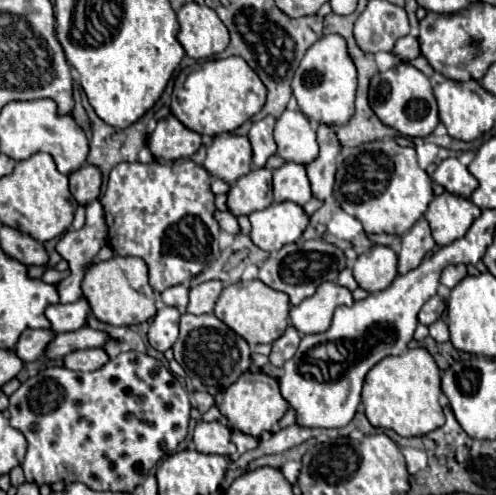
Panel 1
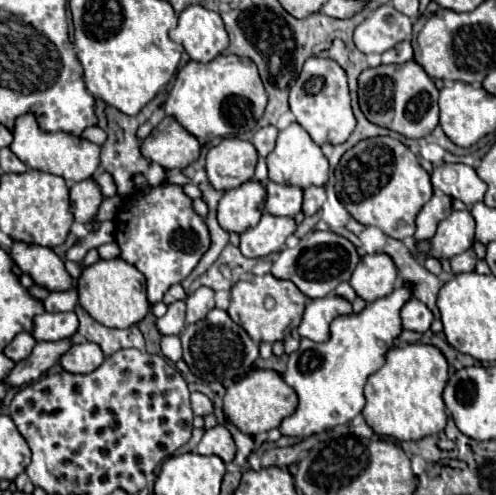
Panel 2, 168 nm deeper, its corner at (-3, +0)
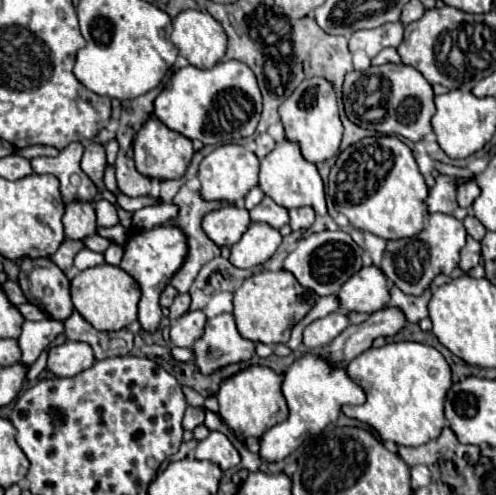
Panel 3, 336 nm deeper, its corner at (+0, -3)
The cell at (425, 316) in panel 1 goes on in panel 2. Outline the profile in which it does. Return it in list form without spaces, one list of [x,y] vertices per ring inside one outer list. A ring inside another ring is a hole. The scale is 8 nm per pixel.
[[[411,298],[403,304],[401,308],[401,324],[403,330],[413,330],[413,332],[425,332],[429,330],[433,322],[431,310],[417,298]]]

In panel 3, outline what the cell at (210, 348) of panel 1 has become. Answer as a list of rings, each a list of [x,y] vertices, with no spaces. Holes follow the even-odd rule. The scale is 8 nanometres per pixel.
[[[222,313],[206,321],[202,337],[192,345],[192,353],[198,371],[212,375],[226,365],[250,361],[254,343],[238,333],[232,313]]]

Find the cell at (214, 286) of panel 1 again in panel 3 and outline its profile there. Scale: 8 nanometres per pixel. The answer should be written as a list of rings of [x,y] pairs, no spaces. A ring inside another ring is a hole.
[[[202,309],[188,311],[182,317],[178,317],[172,323],[172,327],[170,327],[170,341],[172,341],[172,345],[190,347],[202,335],[204,323],[206,323],[206,315],[204,315]]]

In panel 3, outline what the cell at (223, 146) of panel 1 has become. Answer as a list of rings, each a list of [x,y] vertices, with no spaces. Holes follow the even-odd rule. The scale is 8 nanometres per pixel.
[[[228,143],[228,145],[220,145],[216,147],[210,155],[206,155],[200,163],[200,171],[198,171],[198,177],[200,177],[200,195],[208,201],[228,201],[228,203],[234,203],[238,199],[244,199],[246,193],[258,185],[258,157],[244,149],[242,145],[234,145],[234,143]]]

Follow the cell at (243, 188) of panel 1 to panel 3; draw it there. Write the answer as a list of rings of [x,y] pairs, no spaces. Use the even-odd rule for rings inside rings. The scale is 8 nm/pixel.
[[[236,203],[210,211],[202,221],[202,229],[218,247],[224,247],[240,241],[242,233],[246,233],[250,223],[252,221],[248,209]]]

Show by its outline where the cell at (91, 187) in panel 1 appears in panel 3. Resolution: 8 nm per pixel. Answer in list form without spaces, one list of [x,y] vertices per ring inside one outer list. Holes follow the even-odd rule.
[[[70,201],[66,203],[64,213],[64,231],[70,239],[84,239],[96,233],[96,211],[88,201]]]

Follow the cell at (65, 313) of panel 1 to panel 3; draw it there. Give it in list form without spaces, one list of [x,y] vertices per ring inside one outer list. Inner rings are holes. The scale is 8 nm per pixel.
[[[44,317],[42,321],[24,321],[22,335],[18,337],[18,345],[22,349],[20,363],[32,365],[38,355],[64,333],[64,323],[52,317]]]

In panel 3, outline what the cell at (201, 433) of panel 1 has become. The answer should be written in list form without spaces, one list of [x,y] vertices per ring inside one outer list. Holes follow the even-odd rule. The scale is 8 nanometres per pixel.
[[[210,431],[210,435],[198,443],[194,455],[196,459],[206,459],[216,463],[222,471],[232,469],[240,463],[240,455],[234,449],[234,445],[228,441],[224,433],[218,431]]]

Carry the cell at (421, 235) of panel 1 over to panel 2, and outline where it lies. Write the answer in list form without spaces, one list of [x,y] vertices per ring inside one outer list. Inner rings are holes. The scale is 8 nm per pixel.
[[[433,194],[433,198],[423,206],[417,216],[417,232],[415,240],[427,240],[435,234],[437,224],[453,212],[453,198],[447,194]]]

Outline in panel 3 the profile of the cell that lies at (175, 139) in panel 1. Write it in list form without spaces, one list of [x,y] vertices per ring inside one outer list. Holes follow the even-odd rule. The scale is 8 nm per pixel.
[[[150,117],[146,121],[146,125],[138,131],[136,139],[134,139],[134,161],[136,161],[136,169],[146,175],[146,177],[154,177],[154,179],[178,179],[184,175],[184,171],[190,165],[190,159],[194,155],[194,147],[190,143],[190,139],[186,139],[184,135],[168,129],[158,117]]]

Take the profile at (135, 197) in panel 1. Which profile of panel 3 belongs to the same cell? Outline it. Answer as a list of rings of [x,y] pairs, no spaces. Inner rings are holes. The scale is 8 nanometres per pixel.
[[[164,223],[152,229],[134,229],[128,237],[128,241],[124,243],[124,257],[120,267],[130,273],[140,289],[142,289],[142,299],[138,305],[138,321],[142,325],[142,329],[146,331],[154,331],[162,319],[162,309],[158,305],[158,299],[164,291],[166,285],[170,285],[170,279],[178,273],[178,269],[184,265],[186,261],[186,253],[188,253],[188,245],[186,245],[186,233],[182,233],[182,229],[178,229],[178,225],[174,223]]]

